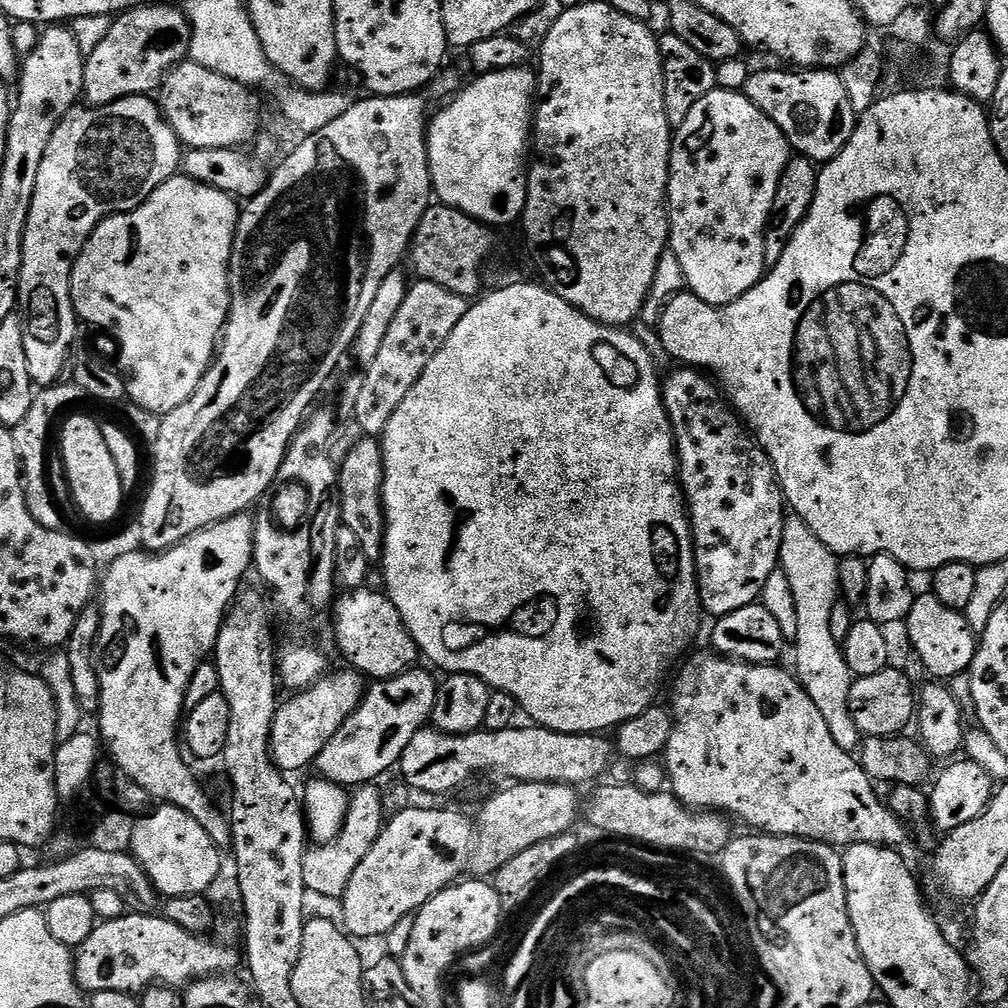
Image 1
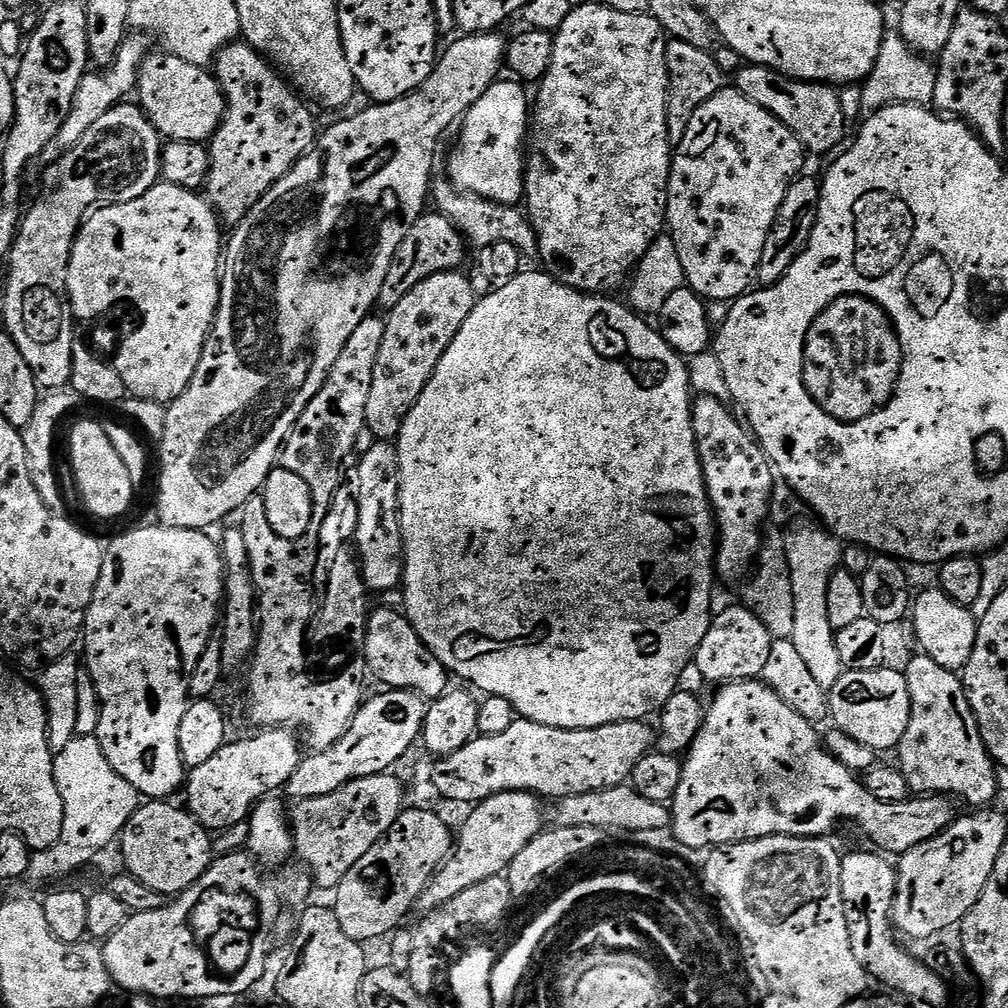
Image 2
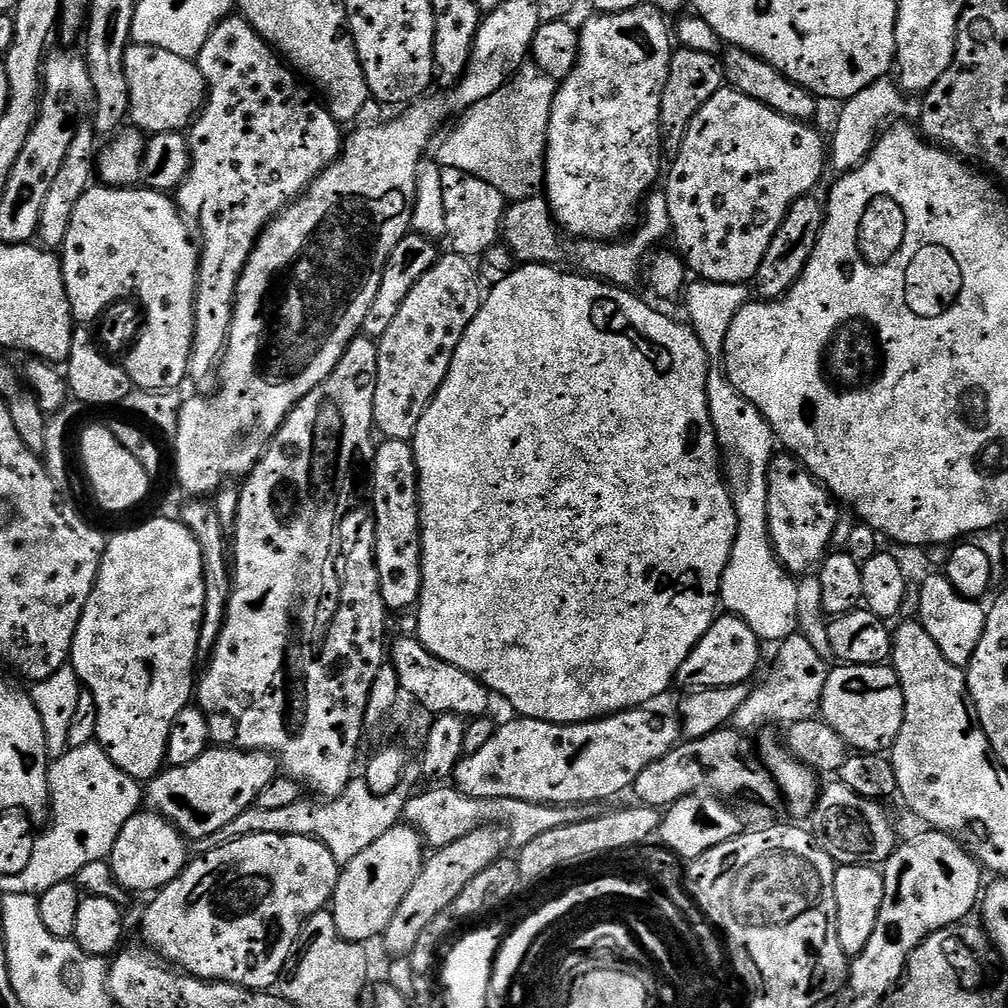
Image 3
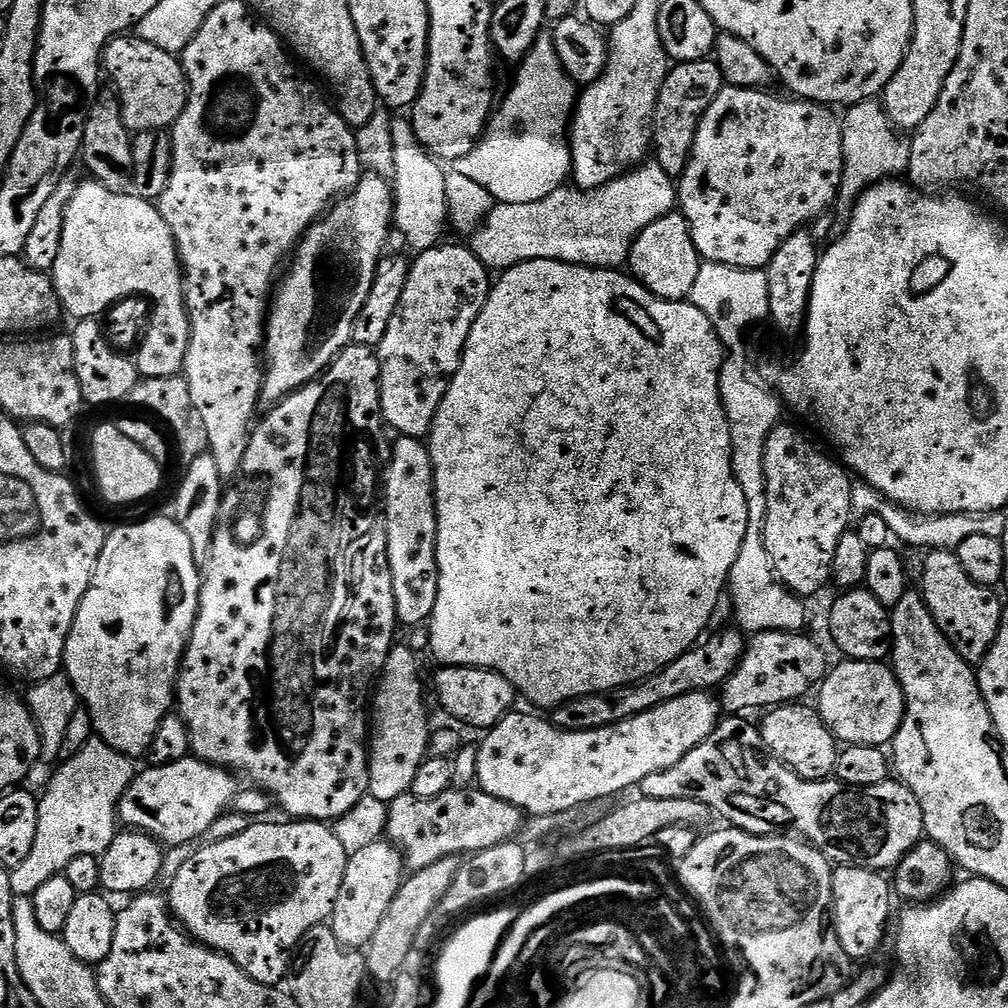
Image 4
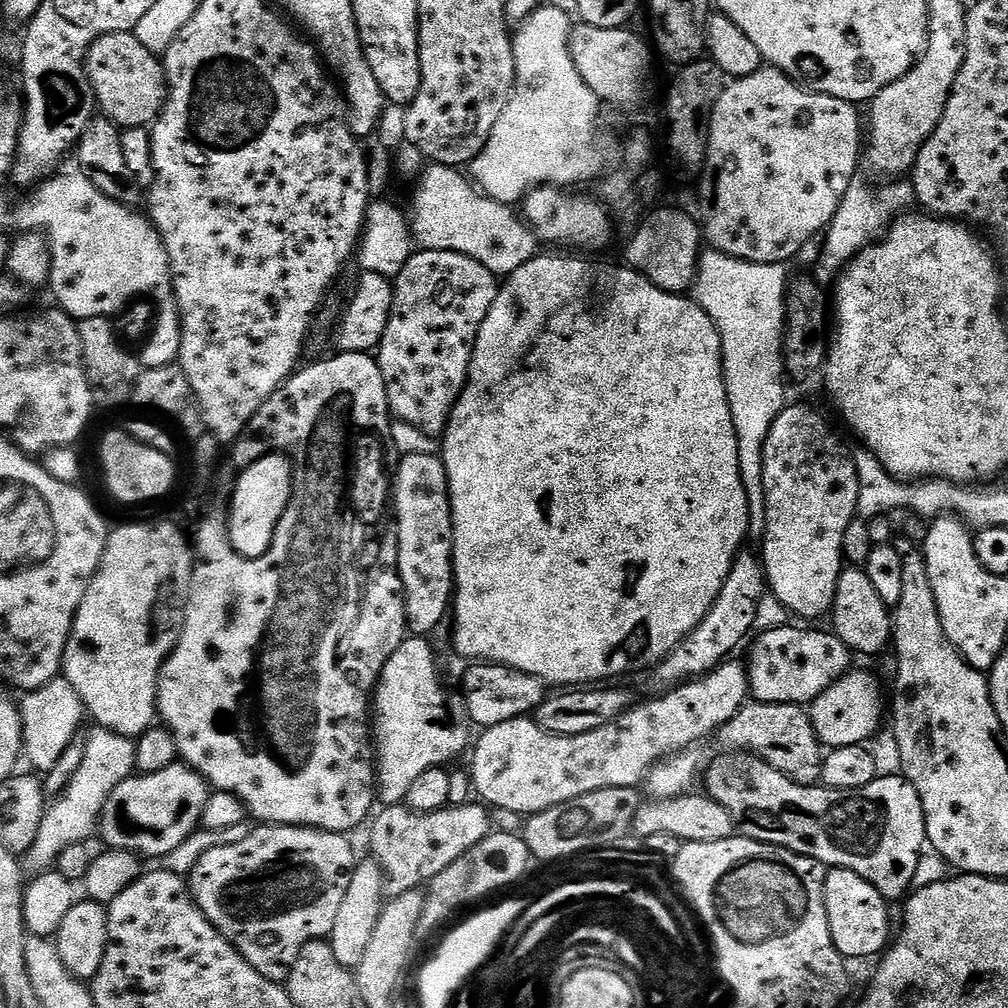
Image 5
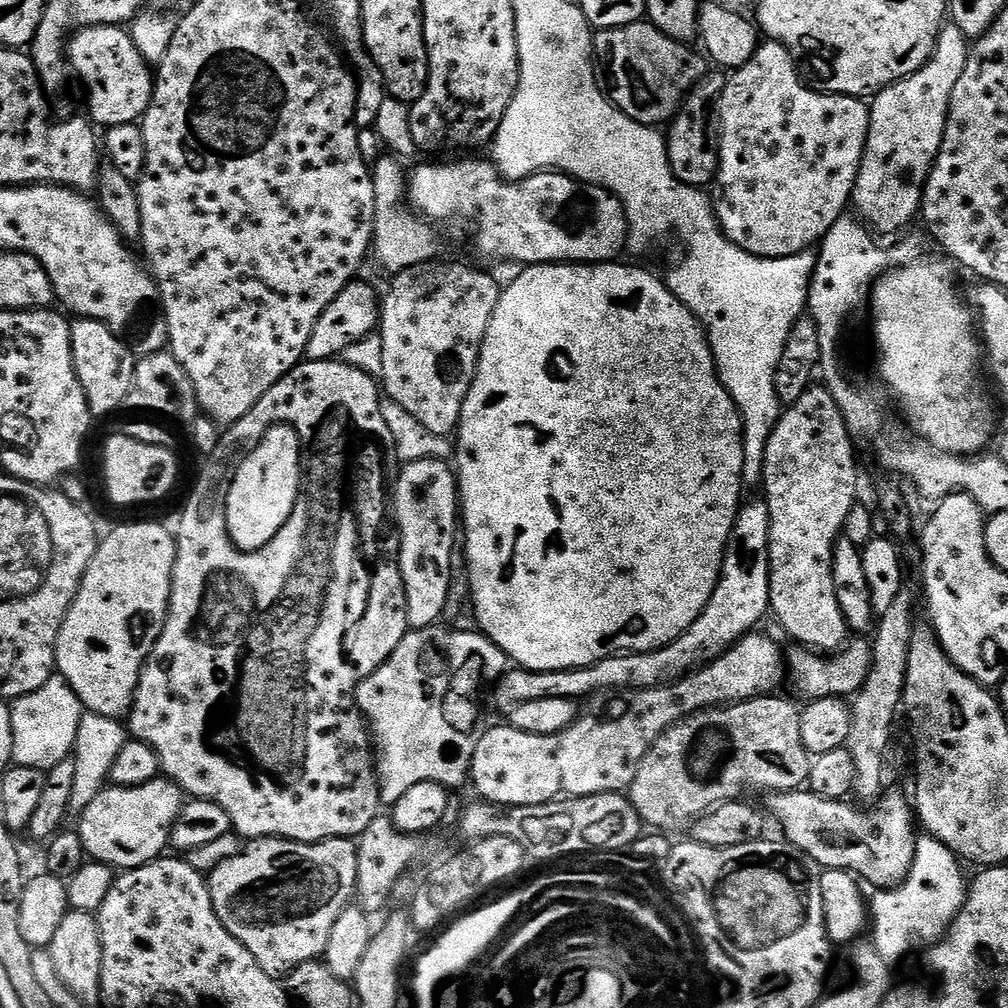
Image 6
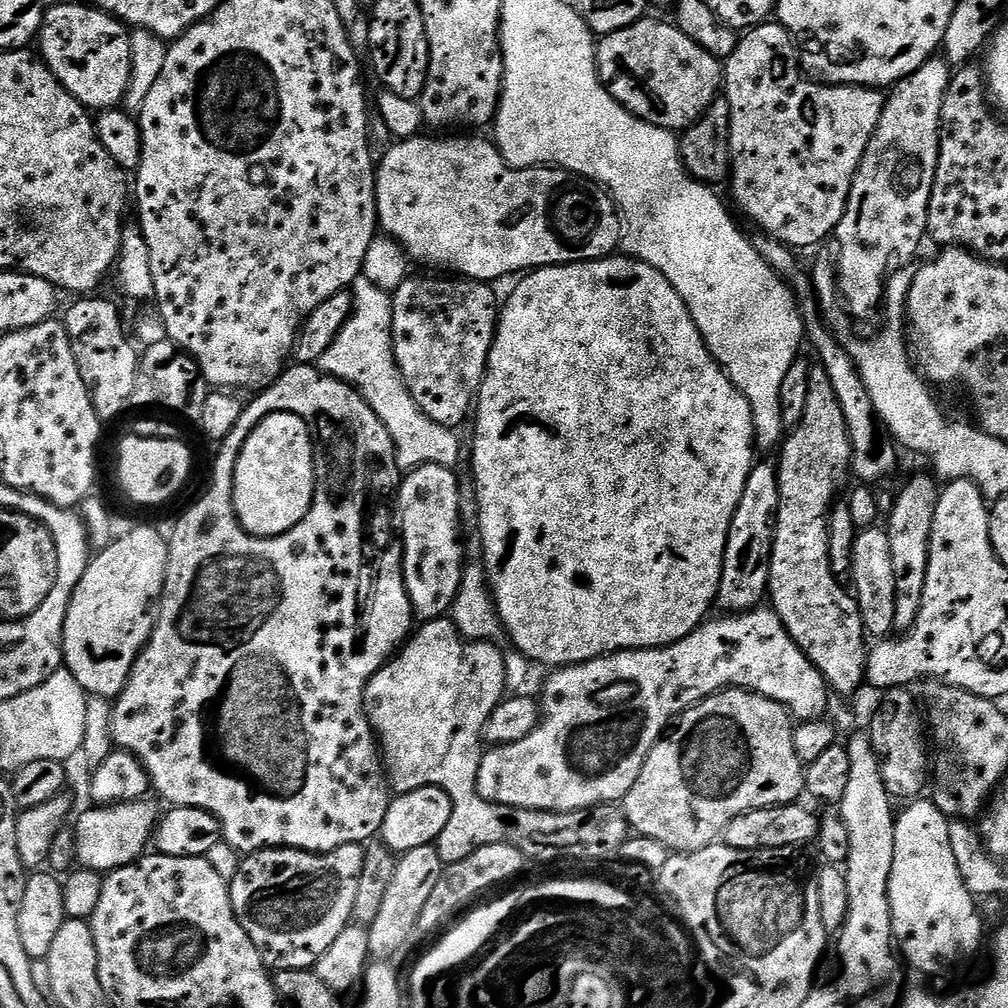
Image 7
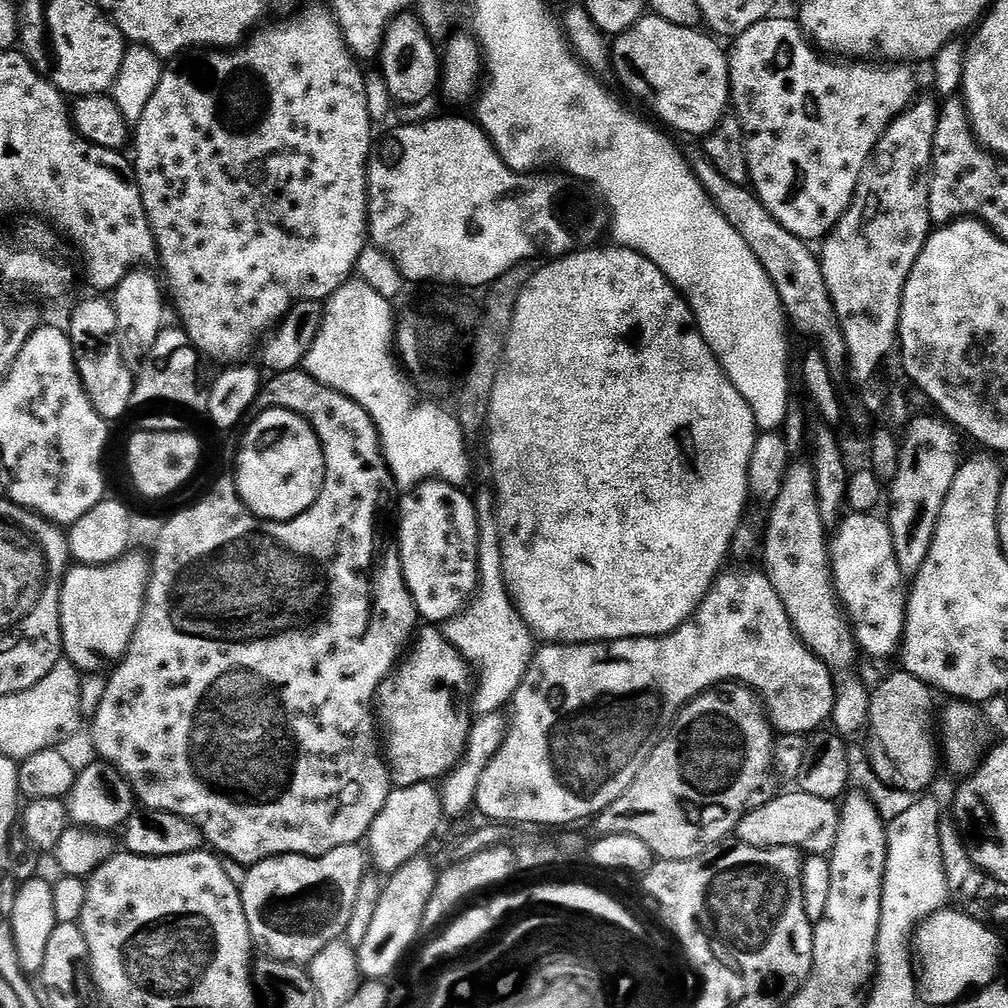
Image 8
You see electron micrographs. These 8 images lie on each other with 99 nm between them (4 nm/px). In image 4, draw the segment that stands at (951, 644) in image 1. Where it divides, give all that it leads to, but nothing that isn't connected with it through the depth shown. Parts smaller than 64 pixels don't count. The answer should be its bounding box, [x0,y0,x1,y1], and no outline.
[922,550,1002,665]

